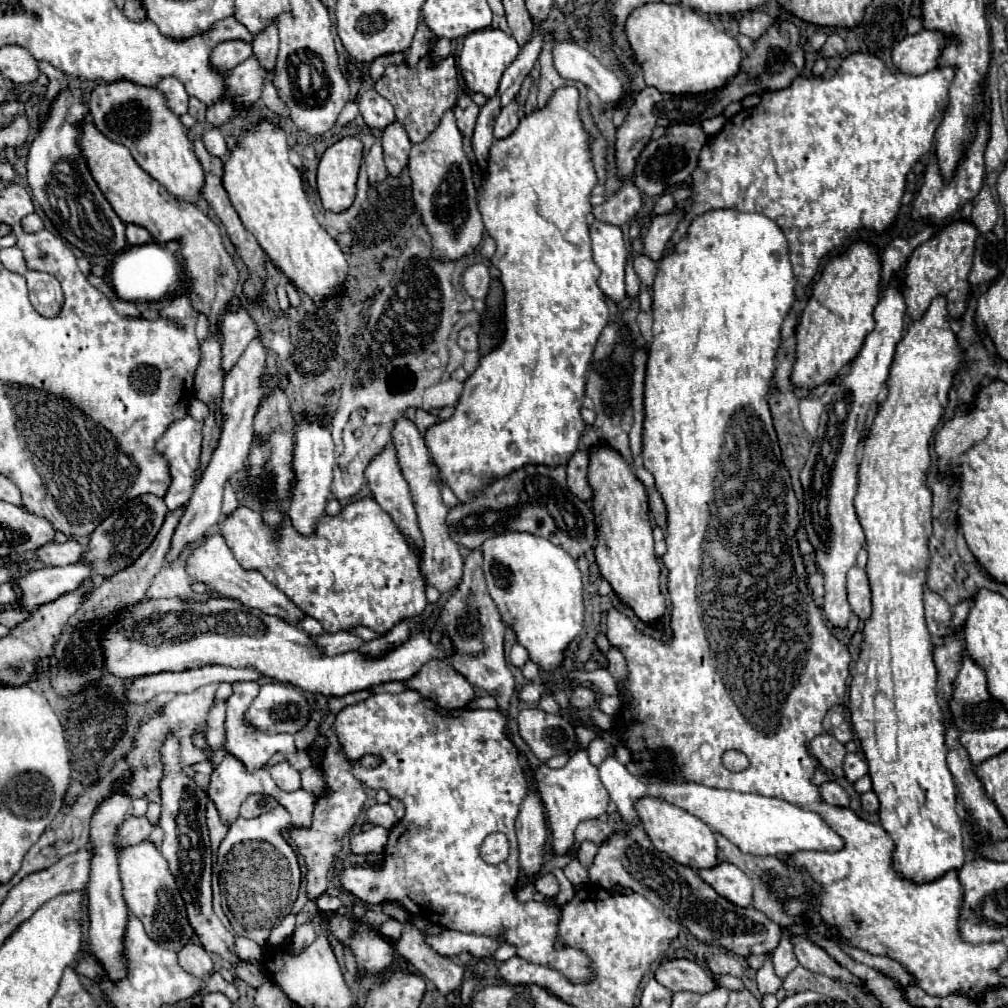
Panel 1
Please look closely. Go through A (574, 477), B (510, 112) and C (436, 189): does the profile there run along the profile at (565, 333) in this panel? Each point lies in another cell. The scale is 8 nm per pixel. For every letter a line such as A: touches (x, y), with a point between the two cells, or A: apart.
A: touches (570, 458)
B: touches (510, 133)
C: touches (478, 207)

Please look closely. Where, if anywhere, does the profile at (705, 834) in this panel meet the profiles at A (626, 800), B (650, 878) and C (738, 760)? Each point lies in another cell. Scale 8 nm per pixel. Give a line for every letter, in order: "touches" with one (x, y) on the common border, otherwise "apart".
A: touches (636, 809)
B: touches (664, 852)
C: apart

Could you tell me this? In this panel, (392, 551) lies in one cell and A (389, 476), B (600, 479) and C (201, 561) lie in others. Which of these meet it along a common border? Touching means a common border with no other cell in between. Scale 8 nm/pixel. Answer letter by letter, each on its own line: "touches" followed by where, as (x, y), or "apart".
A: touches (395, 524)
B: apart
C: touches (258, 572)

